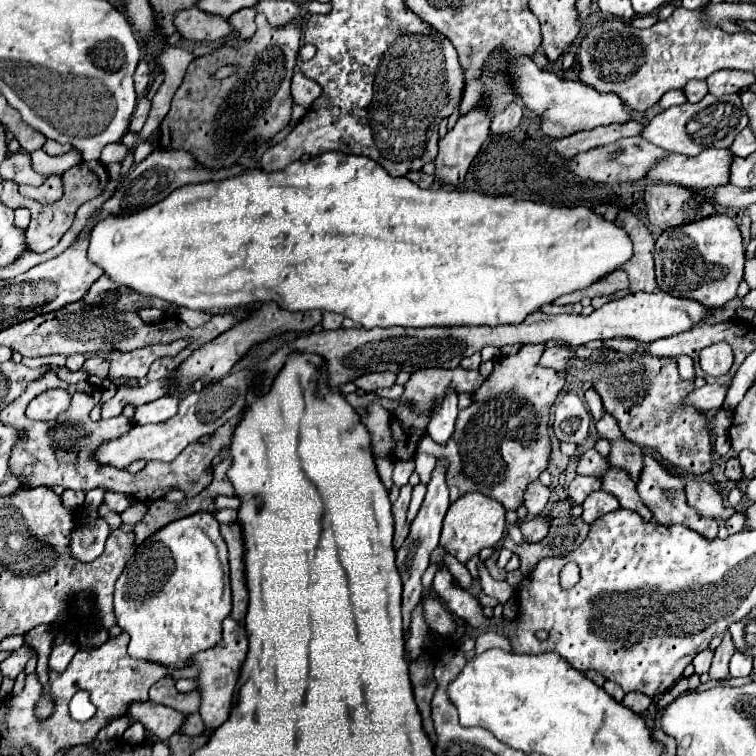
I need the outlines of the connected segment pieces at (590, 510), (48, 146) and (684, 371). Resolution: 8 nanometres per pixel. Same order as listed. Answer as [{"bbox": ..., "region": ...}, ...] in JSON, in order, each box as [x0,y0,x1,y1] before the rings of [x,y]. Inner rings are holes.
[{"bbox":[583,490,621,524],"region":[[[605,490],[591,492],[583,502],[583,520],[587,524],[593,524],[597,518],[601,518],[603,514],[613,512],[617,508],[621,508],[619,500],[615,496],[611,496],[609,492],[605,492]]]},{"bbox":[43,140,71,156],"region":[[[47,140],[43,150],[49,154],[49,156],[61,156],[61,154],[67,154],[71,150],[69,144],[59,144],[59,142],[53,142],[53,140]]]},{"bbox":[677,356,695,378],"region":[[[679,356],[677,362],[679,362],[679,374],[681,374],[681,378],[693,378],[695,376],[691,356]]]}]

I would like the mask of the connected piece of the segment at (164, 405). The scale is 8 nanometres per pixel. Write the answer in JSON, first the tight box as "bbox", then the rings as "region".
{"bbox":[135,396,179,424],"region":[[[163,396],[157,398],[149,404],[137,406],[135,408],[135,422],[137,424],[159,424],[161,420],[169,420],[171,416],[177,414],[177,406],[179,406],[179,398],[177,396]]]}

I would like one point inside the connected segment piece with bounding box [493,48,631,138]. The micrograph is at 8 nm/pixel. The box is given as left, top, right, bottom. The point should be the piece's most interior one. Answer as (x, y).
(565, 106)

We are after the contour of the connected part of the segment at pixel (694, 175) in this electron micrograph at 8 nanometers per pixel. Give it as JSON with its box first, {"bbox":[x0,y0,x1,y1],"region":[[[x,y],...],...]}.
{"bbox":[647,148,733,188],"region":[[[709,148],[699,156],[671,154],[657,160],[647,172],[649,180],[673,182],[683,188],[717,188],[721,182],[729,184],[729,164],[733,154],[729,150]]]}

